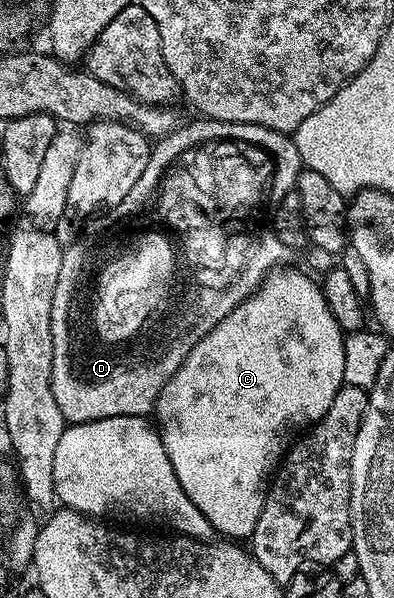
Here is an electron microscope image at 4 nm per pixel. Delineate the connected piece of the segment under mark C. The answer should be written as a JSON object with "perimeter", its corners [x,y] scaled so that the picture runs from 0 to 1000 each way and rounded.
{"perimeter":[[[711,450],[703,457],[685,460],[680,457],[660,472],[655,485],[609,510],[594,513],[584,525],[574,527],[528,560],[513,565],[480,587],[477,597],[459,602],[447,622],[414,640],[391,691],[393,696],[406,696],[401,716],[411,741],[421,747],[421,761],[431,761],[431,774],[442,774],[442,794],[452,794],[452,808],[462,808],[462,821],[472,821],[492,848],[503,848],[503,855],[513,855],[513,861],[533,868],[541,886],[571,900],[637,900],[645,881],[655,875],[655,861],[665,861],[675,806],[693,786],[708,779],[726,756],[726,746],[744,736],[741,717],[769,719],[774,714],[789,714],[817,701],[817,694],[827,694],[827,687],[838,687],[838,674],[848,674],[848,661],[863,652],[865,644],[876,642],[871,627],[876,562],[878,557],[840,523],[815,472],[779,463],[761,450]]]}

